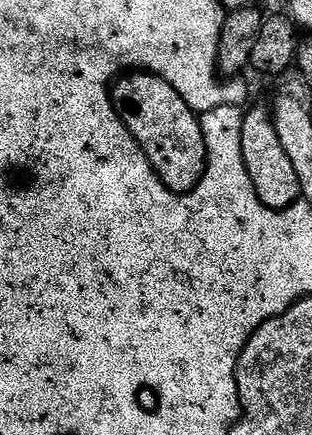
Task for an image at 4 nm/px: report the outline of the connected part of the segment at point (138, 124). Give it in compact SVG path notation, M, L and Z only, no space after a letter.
M128 72L110 87L110 91L117 116L125 128L129 128L161 181L174 194L190 194L196 190L206 172L206 146L200 115L191 110L183 97L156 74Z

